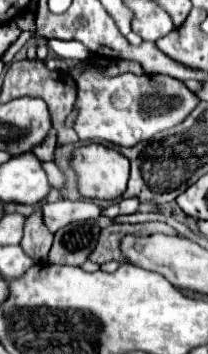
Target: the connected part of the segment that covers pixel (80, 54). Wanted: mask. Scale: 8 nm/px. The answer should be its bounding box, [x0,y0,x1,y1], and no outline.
[48,39,90,61]

